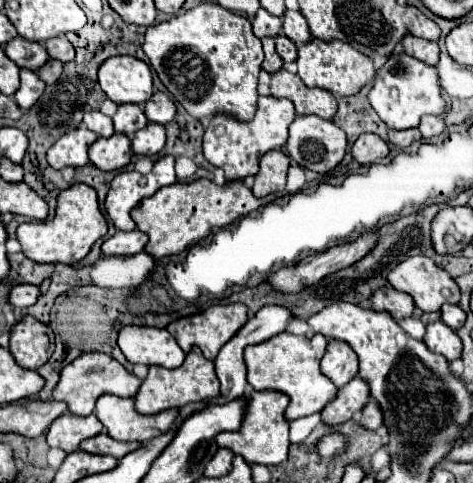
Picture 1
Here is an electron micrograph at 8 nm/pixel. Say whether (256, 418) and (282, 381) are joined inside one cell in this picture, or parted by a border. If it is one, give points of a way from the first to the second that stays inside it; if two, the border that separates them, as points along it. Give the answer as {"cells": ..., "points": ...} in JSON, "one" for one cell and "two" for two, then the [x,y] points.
{"cells":"two","points":[[251,390],[275,390],[286,393],[289,396],[290,401],[287,405],[285,415],[287,421],[290,422]]}

